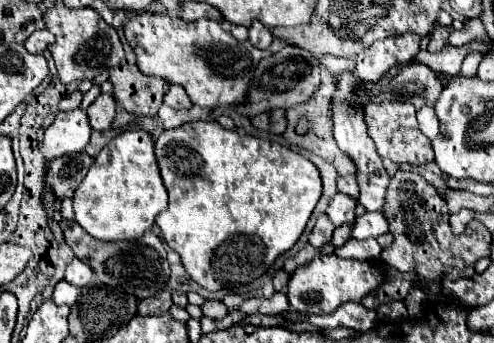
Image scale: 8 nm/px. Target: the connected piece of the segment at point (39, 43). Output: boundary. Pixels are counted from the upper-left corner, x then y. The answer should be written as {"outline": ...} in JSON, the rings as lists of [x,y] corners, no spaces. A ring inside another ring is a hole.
{"outline":[[[41,29],[41,31],[35,31],[35,33],[25,41],[25,49],[27,49],[29,53],[43,53],[49,43],[53,43],[53,35],[47,33],[47,29]]]}

